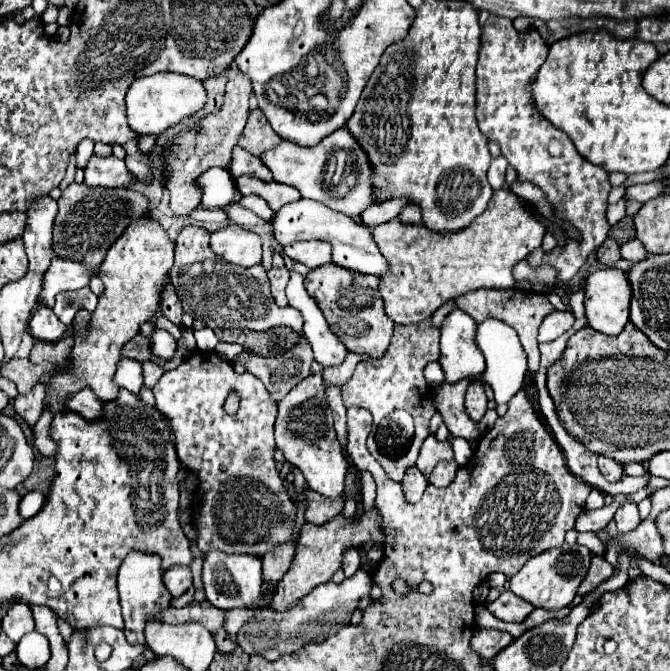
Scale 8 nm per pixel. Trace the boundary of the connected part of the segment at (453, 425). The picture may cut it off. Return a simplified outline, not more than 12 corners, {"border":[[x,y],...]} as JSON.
{"border":[[473,377],[443,383],[435,407],[453,437],[481,437],[479,423],[465,413],[465,391]]}

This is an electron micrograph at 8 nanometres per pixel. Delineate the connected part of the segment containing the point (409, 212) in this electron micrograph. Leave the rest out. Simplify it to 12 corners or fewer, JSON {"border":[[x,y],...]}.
{"border":[[407,205],[397,219],[403,225],[425,227],[419,205]]}

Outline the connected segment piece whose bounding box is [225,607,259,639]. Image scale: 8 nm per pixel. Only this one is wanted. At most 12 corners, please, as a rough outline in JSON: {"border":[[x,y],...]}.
{"border":[[243,607],[237,611],[227,611],[225,631],[231,639],[245,619],[259,607]]}

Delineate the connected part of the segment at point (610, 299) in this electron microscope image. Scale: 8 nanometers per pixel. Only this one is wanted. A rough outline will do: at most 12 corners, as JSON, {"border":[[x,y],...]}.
{"border":[[625,271],[591,273],[589,327],[619,335],[633,293]]}

